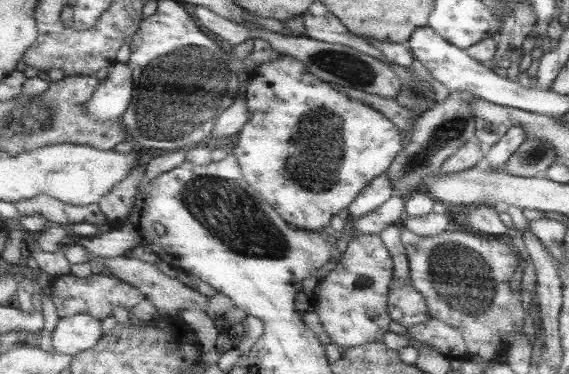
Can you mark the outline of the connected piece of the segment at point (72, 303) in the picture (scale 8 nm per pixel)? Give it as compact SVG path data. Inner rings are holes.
M71 273L53 278L53 286L49 295L55 303L60 319L77 314L87 314L100 320L112 316L115 307L124 307L130 313L139 301L143 301L147 297L143 290L137 289L134 285L121 281L113 275L93 274L91 277L83 278L75 277Z

